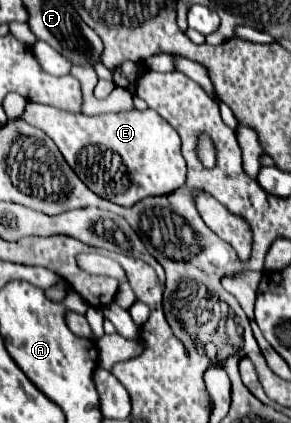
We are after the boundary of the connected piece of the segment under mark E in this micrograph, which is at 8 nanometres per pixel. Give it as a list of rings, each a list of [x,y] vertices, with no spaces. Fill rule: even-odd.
[[[27,103],[21,119],[45,131],[55,141],[77,177],[83,179],[93,193],[107,201],[131,207],[149,195],[165,195],[185,183],[187,169],[181,155],[181,137],[153,109],[131,109],[89,117],[67,113],[49,105]]]

